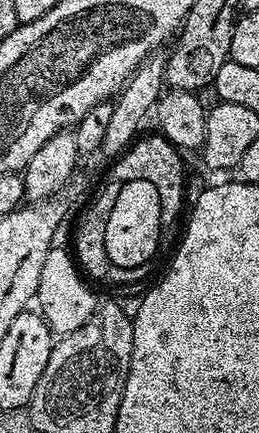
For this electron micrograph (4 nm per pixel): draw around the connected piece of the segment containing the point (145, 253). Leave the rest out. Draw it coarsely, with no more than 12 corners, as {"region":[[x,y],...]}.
{"region":[[131,180],[107,217],[107,258],[145,268],[162,247],[159,190]]}

